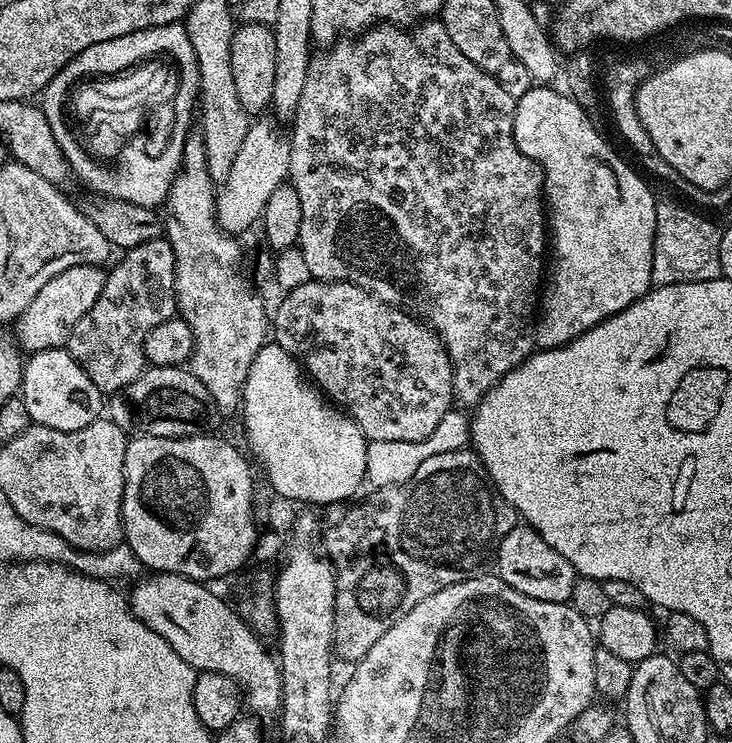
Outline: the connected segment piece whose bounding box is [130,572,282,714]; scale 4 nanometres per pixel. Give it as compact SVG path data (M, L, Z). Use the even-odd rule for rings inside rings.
M157 572L148 574L148 577L130 592L130 603L132 613L138 617L143 624L150 626L154 634L162 634L166 642L170 642L172 649L189 664L195 668L197 673L221 672L240 685L246 704L256 712L281 711L280 705L280 666L275 655L272 656L264 649L265 641L257 636L248 627L248 621L235 607L232 608L216 592L211 592L207 583L191 580L185 576L179 576L173 572Z

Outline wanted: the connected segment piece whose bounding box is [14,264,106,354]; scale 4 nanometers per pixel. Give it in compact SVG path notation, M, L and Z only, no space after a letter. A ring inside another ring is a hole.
M94 264L74 266L58 274L58 278L52 278L46 286L42 286L38 298L34 298L34 302L30 302L28 309L15 321L14 335L17 344L28 354L46 351L47 348L64 348L73 324L78 323L91 310L94 302L98 302L105 279L105 269Z

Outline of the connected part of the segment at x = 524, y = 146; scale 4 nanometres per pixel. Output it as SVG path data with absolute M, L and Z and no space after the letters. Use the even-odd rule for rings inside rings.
M533 86L522 94L516 101L516 113L514 114L514 140L518 150L526 154L531 160L540 163L540 169L544 171L544 194L546 201L546 224L550 229L550 275L546 280L546 287L542 292L542 303L538 308L538 319L536 321L536 348L561 348L569 344L574 338L586 334L594 326L598 326L606 318L626 310L638 298L642 298L653 287L652 282L652 258L650 253L654 250L654 230L656 229L656 206L657 197L652 197L648 184L600 137L598 129L592 125L589 113L571 99L563 91L555 92L552 86Z

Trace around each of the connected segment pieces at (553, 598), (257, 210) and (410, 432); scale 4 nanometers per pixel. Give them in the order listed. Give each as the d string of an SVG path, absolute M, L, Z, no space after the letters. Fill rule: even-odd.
M523 522L517 523L516 528L510 530L506 538L502 538L496 551L494 568L507 584L514 586L514 590L522 590L522 594L538 598L542 602L559 604L571 601L578 575L576 568L570 566L570 562L566 562L566 558L562 558L562 554L558 554L558 550L554 550L554 546L546 542L546 538L542 538L542 534L538 534Z
M256 118L249 123L248 133L242 142L242 150L238 158L234 158L234 166L230 168L230 178L219 185L216 193L216 217L222 230L229 234L241 234L247 228L261 223L266 202L270 202L270 194L278 190L278 186L289 179L292 145L286 132L275 119Z
M310 278L305 284L287 289L283 295L284 301L276 308L276 320L274 316L275 343L280 344L282 350L286 350L296 360L300 361L305 373L311 377L316 387L324 393L331 403L343 406L369 440L381 440L382 442L418 442L425 440L430 438L430 434L434 434L434 430L438 430L438 422L442 422L446 413L453 411L452 360L448 357L448 351L444 349L444 343L440 341L439 336L427 324L417 319L415 315L409 314L399 307L384 303L377 296L367 292L365 288L359 288L341 280L326 281Z

